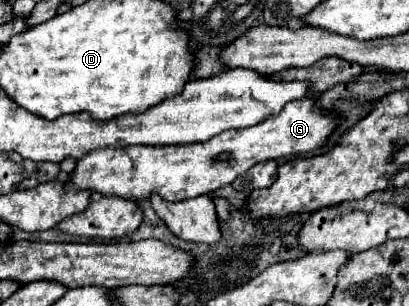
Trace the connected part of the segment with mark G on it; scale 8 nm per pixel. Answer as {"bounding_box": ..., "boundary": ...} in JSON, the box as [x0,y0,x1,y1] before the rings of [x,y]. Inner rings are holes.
{"bounding_box":[68,96,340,202],"boundary":[[[310,96],[300,102],[288,102],[288,106],[284,106],[276,118],[268,118],[268,122],[260,122],[248,130],[226,130],[208,142],[192,146],[110,146],[94,150],[76,162],[68,190],[88,190],[128,200],[150,198],[152,192],[172,202],[196,198],[232,184],[258,162],[322,148],[338,124],[340,118],[316,110],[316,100]]]}

